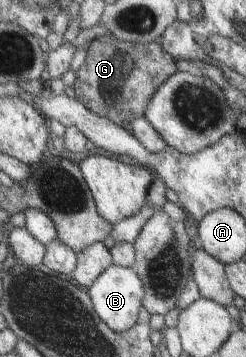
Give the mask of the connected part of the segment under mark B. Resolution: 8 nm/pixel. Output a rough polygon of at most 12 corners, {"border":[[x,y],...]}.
{"border":[[110,264],[85,290],[96,315],[121,332],[136,323],[145,285]]}

